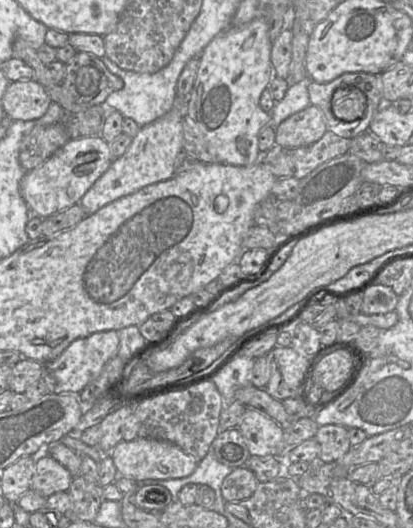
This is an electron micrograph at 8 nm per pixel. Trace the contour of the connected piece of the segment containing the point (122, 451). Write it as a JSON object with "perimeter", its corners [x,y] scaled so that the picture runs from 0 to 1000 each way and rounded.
{"perimeter":[[[332,830],[320,835],[293,833],[266,856],[288,902],[346,911],[356,907],[407,909],[448,905],[462,900],[482,875],[429,843],[368,830]]]}

